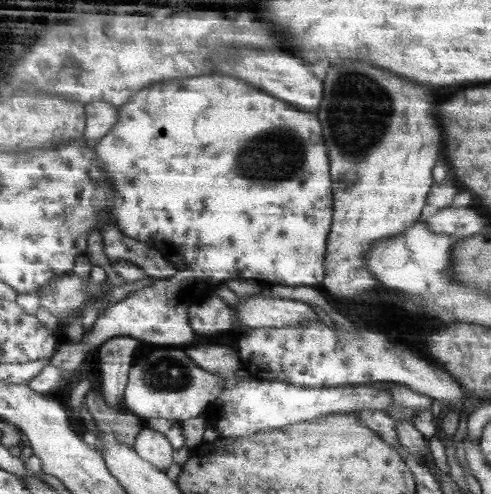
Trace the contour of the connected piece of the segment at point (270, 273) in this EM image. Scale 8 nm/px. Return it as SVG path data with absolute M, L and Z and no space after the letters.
M213 73L212 77L202 75L202 77L155 82L151 87L136 93L126 105L120 106L116 125L96 146L99 164L111 179L111 186L115 187L111 213L117 221L117 226L128 237L147 243L161 251L176 266L178 273L170 278L154 278L150 286L139 289L120 302L110 305L107 312L95 320L91 332L84 332L82 340L77 344L71 344L69 341L61 342L59 349L51 358L52 365L65 371L63 373L65 380L61 383L60 389L68 385L72 375L86 364L84 360L86 356L100 349L103 343L110 339L134 338L142 343L154 343L156 347L178 347L179 349L199 345L202 341L196 341L199 336L190 325L188 309L209 294L213 290L210 287L217 287L228 279L253 279L262 285L272 283L272 285L290 285L292 288L296 288L296 285L306 285L310 288L317 288L316 285L321 286L326 277L326 247L328 247L333 226L335 201L332 179L330 179L329 151L322 129L323 125L318 115L304 113L287 101L278 99L263 89L256 89L248 85L246 81L240 81L239 78L217 73Z

